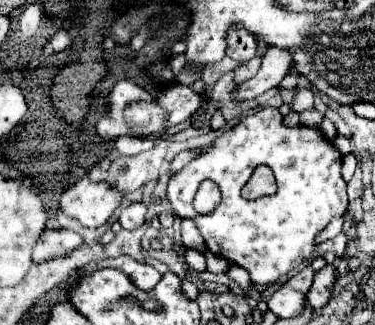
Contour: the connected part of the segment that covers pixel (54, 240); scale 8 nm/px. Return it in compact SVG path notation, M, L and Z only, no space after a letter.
M44 229L33 250L33 261L44 263L54 257L64 257L66 253L78 249L84 239L68 229Z

